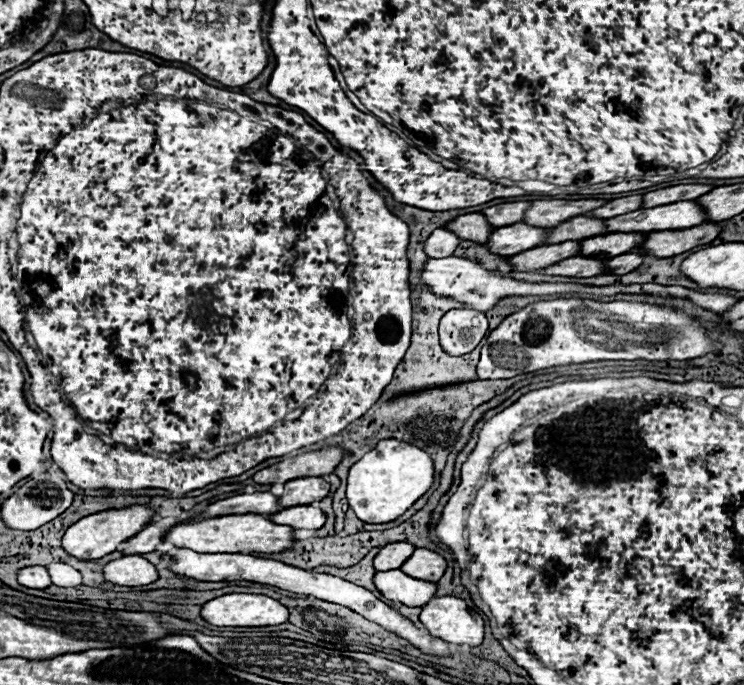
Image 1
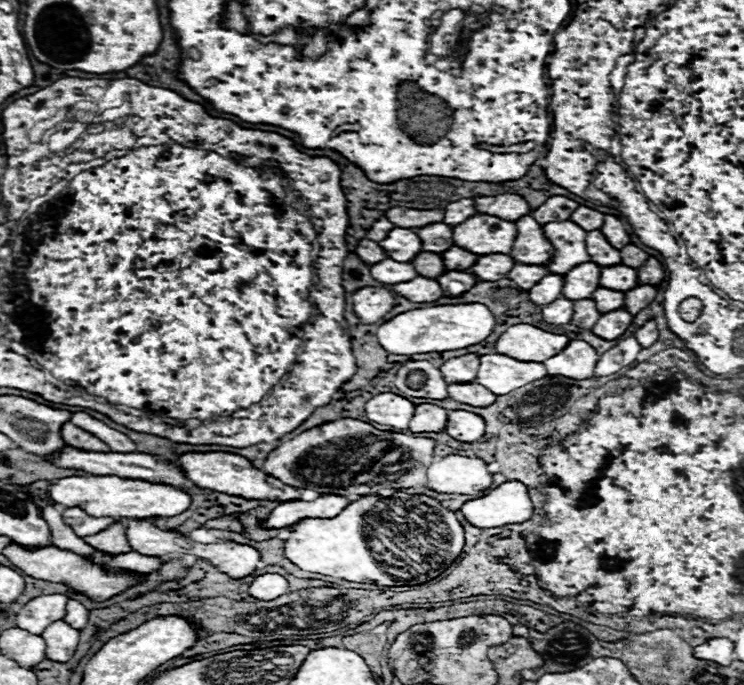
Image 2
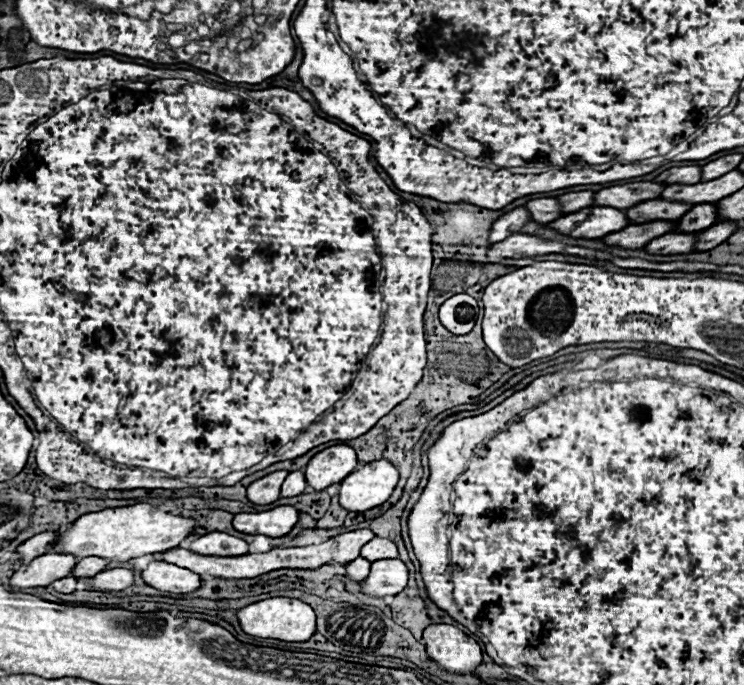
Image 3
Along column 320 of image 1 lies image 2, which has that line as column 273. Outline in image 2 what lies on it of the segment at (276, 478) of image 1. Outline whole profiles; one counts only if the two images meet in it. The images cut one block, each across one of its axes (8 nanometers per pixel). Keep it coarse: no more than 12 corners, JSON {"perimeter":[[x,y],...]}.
{"perimeter":[[340,418],[262,472],[346,498],[426,484],[436,442]]}

